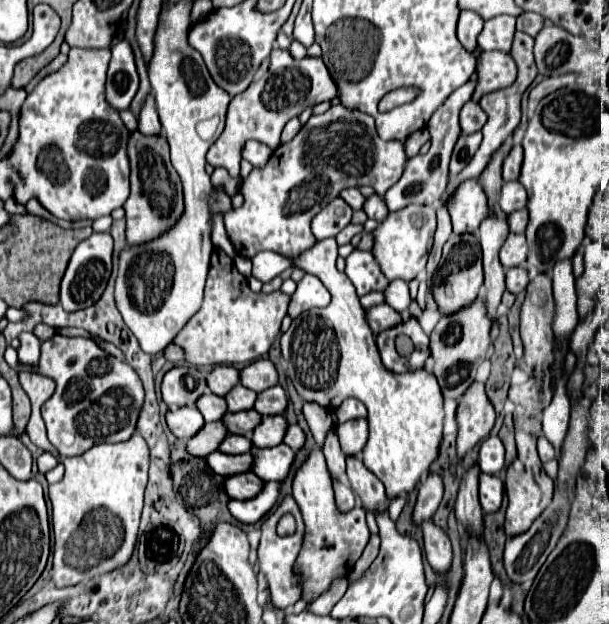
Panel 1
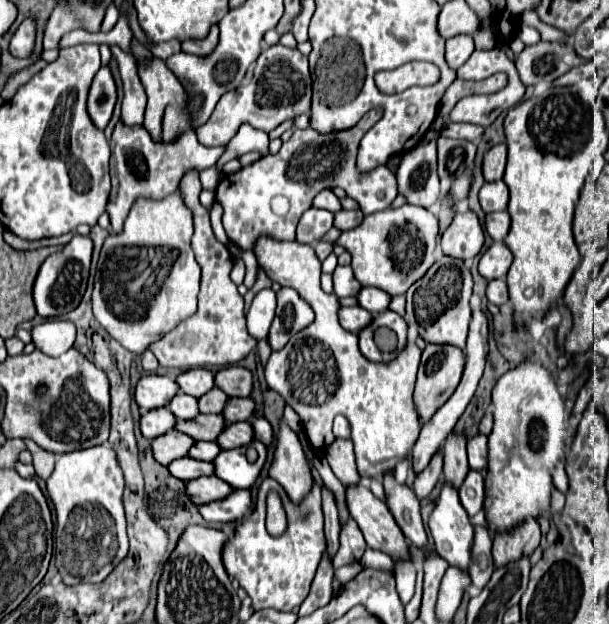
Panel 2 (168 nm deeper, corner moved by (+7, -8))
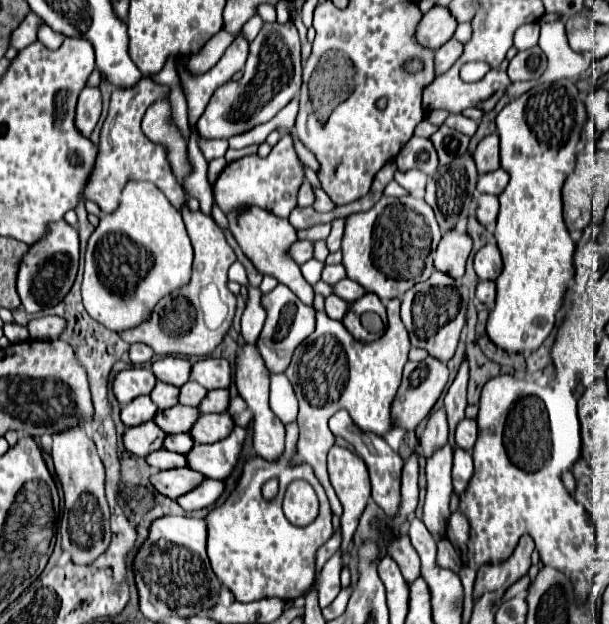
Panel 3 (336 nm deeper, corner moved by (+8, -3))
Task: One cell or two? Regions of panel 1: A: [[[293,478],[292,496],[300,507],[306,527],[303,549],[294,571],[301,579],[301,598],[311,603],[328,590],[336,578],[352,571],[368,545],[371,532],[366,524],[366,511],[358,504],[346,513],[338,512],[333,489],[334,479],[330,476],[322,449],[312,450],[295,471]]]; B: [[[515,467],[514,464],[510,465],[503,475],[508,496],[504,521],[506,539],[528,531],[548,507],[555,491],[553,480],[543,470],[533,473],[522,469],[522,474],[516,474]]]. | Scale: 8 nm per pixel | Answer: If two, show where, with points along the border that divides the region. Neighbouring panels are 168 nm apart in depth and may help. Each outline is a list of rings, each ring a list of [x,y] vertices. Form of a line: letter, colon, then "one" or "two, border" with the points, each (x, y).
A: one
B: one

